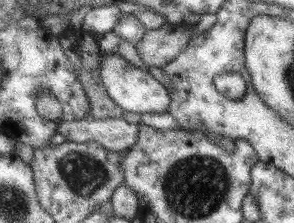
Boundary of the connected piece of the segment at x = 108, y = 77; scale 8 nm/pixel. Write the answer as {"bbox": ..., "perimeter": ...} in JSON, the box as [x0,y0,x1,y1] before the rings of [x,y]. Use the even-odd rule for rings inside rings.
{"bbox":[99,53,171,114],"perimeter":[[[105,53],[101,58],[103,58],[103,62],[99,68],[99,75],[115,104],[127,112],[140,112],[141,114],[145,114],[145,112],[149,112],[149,114],[151,112],[165,113],[166,110],[169,110],[171,95],[169,95],[169,90],[155,78],[155,75],[127,62],[119,54]]]}

